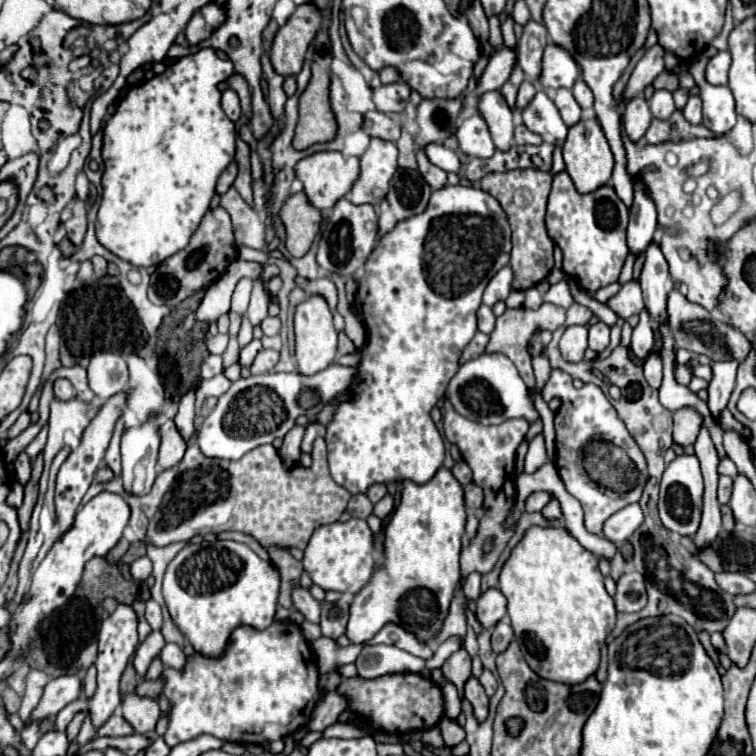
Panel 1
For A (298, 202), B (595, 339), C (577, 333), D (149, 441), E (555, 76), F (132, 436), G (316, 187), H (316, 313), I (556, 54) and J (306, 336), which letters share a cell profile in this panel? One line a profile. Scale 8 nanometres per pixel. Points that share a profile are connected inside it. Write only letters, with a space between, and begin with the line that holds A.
A
B
C
D F
E I
G
H J

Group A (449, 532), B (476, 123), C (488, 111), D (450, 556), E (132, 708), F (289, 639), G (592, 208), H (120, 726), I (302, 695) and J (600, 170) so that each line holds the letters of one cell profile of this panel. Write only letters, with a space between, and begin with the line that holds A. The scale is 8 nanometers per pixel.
A D
B
C
E
F I
G
H
J

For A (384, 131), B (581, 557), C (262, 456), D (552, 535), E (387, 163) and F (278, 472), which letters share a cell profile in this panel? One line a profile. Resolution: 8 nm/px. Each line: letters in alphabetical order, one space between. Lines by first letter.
A
B D
C F
E

